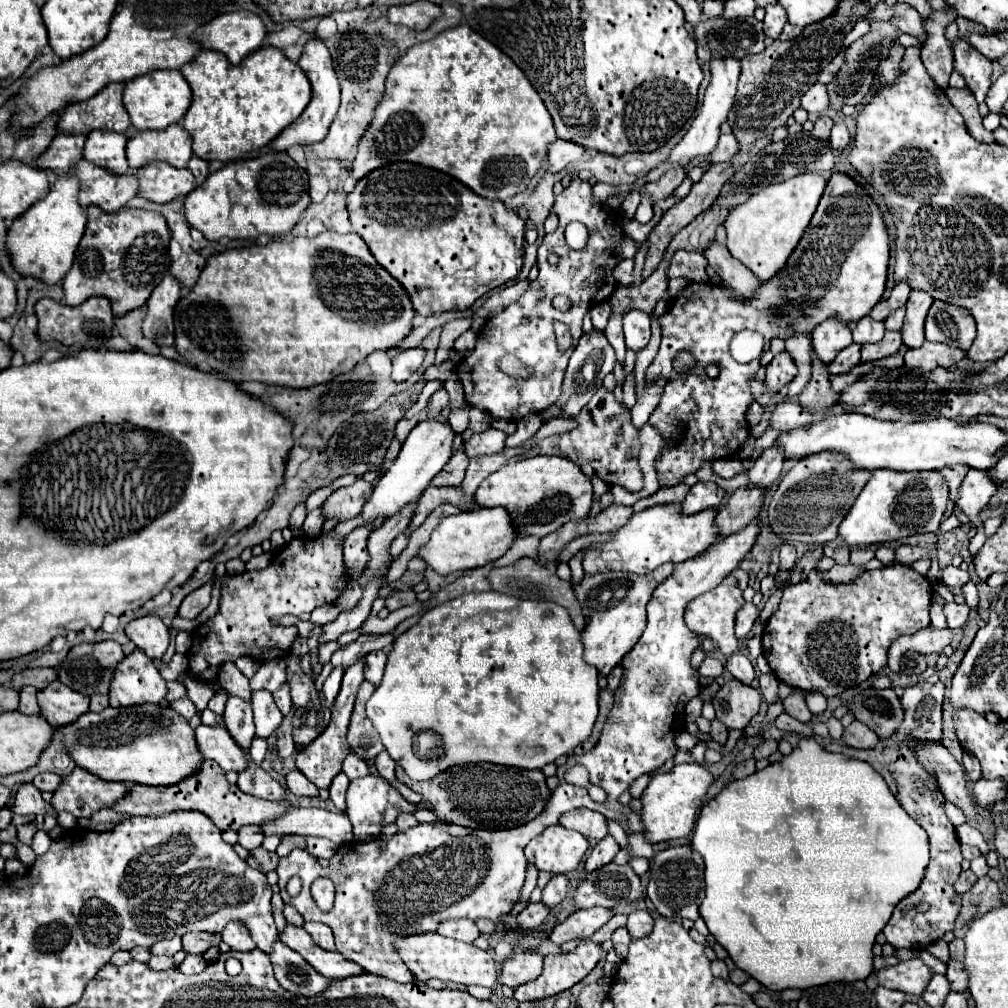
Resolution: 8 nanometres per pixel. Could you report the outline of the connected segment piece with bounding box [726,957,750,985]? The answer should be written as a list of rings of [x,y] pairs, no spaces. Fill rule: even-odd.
[[[730,957],[726,959],[726,965],[728,965],[728,969],[730,969],[730,981],[732,981],[734,985],[742,985],[742,983],[746,983],[746,981],[750,979],[750,975],[744,973],[742,969],[738,969]]]

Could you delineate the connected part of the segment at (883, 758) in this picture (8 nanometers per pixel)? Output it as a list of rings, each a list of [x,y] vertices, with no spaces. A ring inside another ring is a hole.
[[[916,683],[912,687],[904,689],[902,695],[902,707],[904,707],[904,721],[900,729],[888,737],[880,739],[874,749],[852,749],[842,743],[830,743],[826,745],[828,751],[836,751],[860,761],[870,763],[874,769],[880,769],[880,775],[886,779],[890,791],[896,795],[898,803],[904,807],[904,811],[920,825],[926,829],[930,837],[930,865],[928,871],[922,879],[922,885],[918,891],[908,895],[900,905],[896,905],[888,925],[884,927],[884,935],[888,943],[894,949],[924,949],[932,941],[938,941],[944,937],[946,931],[954,929],[954,921],[960,911],[960,895],[952,889],[952,883],[962,871],[962,853],[960,853],[960,843],[954,831],[954,825],[944,813],[944,795],[936,793],[936,783],[932,781],[932,775],[916,761],[914,753],[914,743],[918,741],[942,741],[942,701],[944,701],[944,685],[938,683]]]

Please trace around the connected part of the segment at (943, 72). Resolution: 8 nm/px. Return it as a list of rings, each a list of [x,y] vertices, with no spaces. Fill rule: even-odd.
[[[948,5],[946,11],[932,11],[932,17],[926,21],[928,41],[922,45],[922,63],[940,89],[948,87],[948,77],[954,69],[952,45],[946,39],[946,27],[956,19],[958,19],[956,9]]]

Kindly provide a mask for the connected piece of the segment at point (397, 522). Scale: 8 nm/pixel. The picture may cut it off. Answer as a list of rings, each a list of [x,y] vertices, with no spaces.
[[[412,501],[412,505],[406,505],[406,509],[400,509],[400,513],[396,513],[396,517],[388,517],[388,521],[384,521],[378,529],[372,531],[372,535],[368,537],[368,551],[370,551],[372,559],[364,569],[366,577],[374,577],[374,575],[388,571],[388,567],[386,567],[388,545],[408,527],[408,521],[412,521],[414,507],[416,507],[416,501]]]

